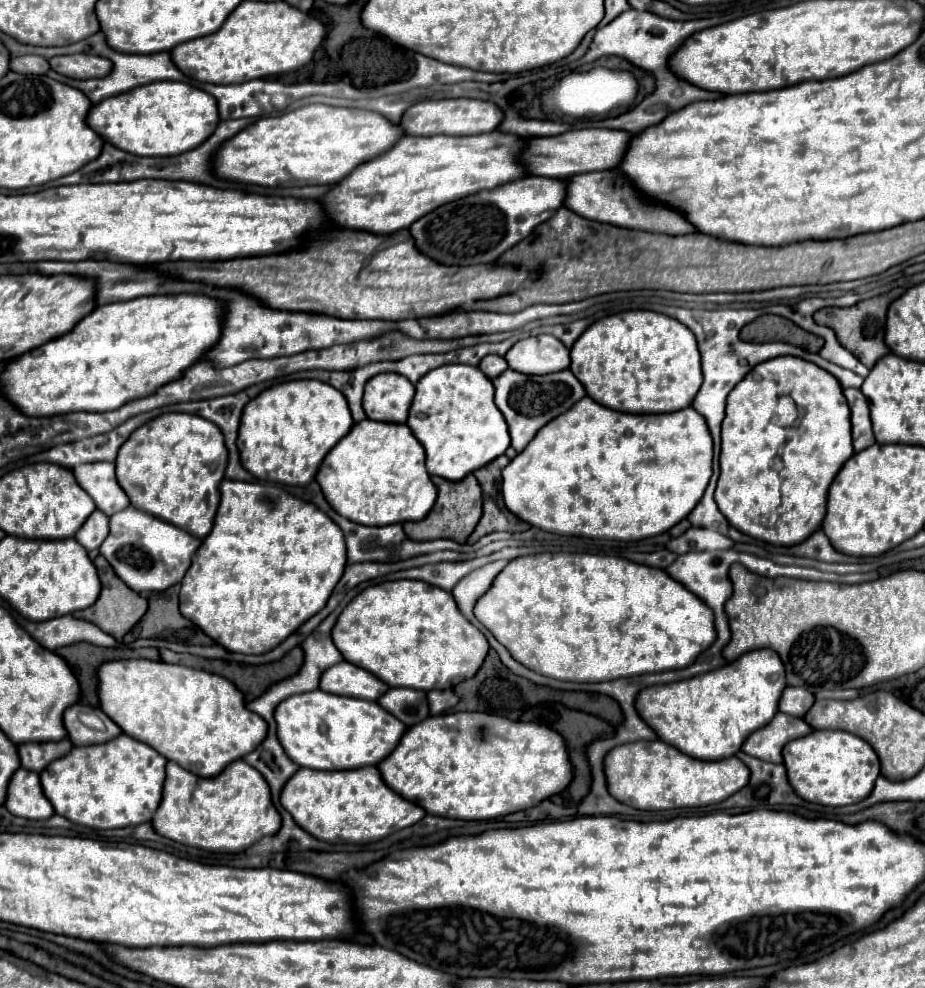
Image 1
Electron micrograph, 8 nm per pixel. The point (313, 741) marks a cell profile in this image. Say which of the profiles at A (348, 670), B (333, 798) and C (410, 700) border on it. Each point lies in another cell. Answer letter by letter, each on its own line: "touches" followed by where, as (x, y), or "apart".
A: touches (347, 695)
B: touches (337, 770)
C: touches (392, 714)

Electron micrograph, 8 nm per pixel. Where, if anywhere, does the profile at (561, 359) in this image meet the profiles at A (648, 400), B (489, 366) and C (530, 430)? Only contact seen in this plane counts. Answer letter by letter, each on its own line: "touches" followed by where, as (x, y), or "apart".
A: touches (570, 358)
B: touches (506, 362)
C: touches (537, 374)

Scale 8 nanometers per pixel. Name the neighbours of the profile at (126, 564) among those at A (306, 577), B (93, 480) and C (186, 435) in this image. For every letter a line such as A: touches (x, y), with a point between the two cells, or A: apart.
A: touches (191, 561)
B: touches (120, 511)
C: touches (166, 521)

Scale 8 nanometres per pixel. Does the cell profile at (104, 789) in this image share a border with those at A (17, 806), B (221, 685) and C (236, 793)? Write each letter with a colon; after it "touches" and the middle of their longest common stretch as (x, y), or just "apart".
A: touches (44, 794)
B: touches (147, 744)
C: touches (162, 791)

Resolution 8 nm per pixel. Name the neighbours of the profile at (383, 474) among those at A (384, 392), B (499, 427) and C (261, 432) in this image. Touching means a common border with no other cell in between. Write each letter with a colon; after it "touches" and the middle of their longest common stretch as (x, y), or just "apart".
A: touches (385, 421)
B: touches (422, 447)
C: touches (330, 450)

